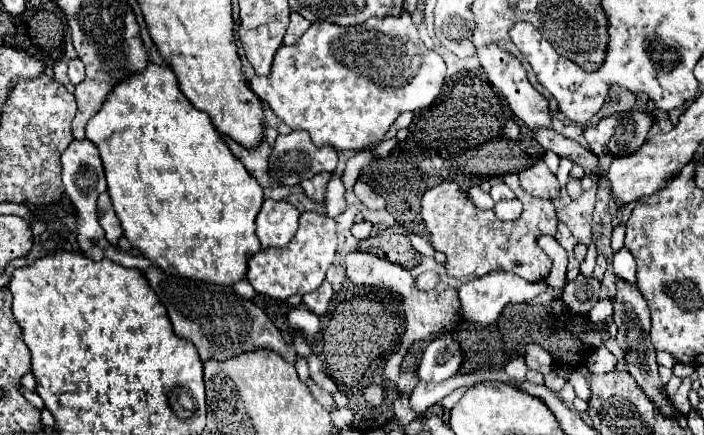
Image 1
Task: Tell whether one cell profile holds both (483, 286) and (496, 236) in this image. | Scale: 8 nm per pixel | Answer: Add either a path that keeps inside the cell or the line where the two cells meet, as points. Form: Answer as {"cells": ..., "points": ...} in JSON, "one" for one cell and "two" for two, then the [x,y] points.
{"cells":"two","points":[[462,282],[486,276],[494,271],[515,273],[526,279],[526,281],[531,282],[545,280]]}

